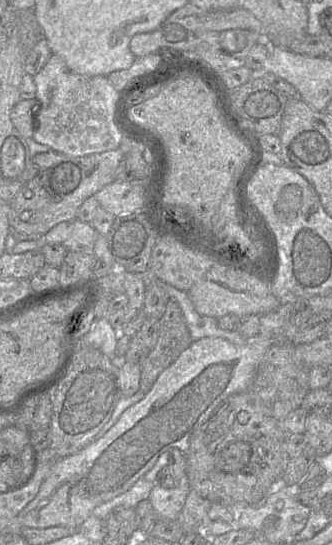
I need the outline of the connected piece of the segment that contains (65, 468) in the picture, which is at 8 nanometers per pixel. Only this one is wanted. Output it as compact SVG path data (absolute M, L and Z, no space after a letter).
M259 333L244 345L233 344L220 337L204 337L191 344L157 377L144 398L126 409L115 425L99 440L94 440L76 454L56 459L36 497L18 514L19 522L28 528L54 526L80 527L93 510L128 491L148 472L158 457L172 448L185 453L191 435L208 419L211 412L227 397L247 391L253 384L256 370L268 349L278 344L273 334Z

